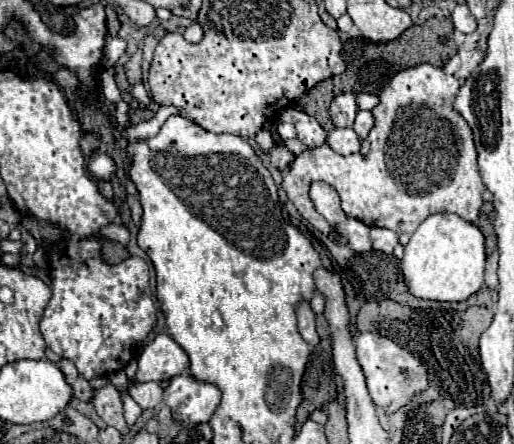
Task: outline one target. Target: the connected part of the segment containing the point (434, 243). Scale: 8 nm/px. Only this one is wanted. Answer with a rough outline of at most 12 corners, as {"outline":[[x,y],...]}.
{"outline":[[455,214],[421,222],[407,292],[463,302],[483,286],[485,238]]}

